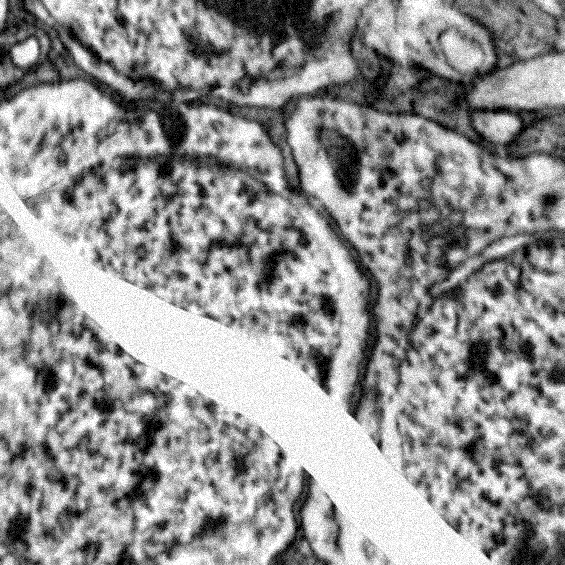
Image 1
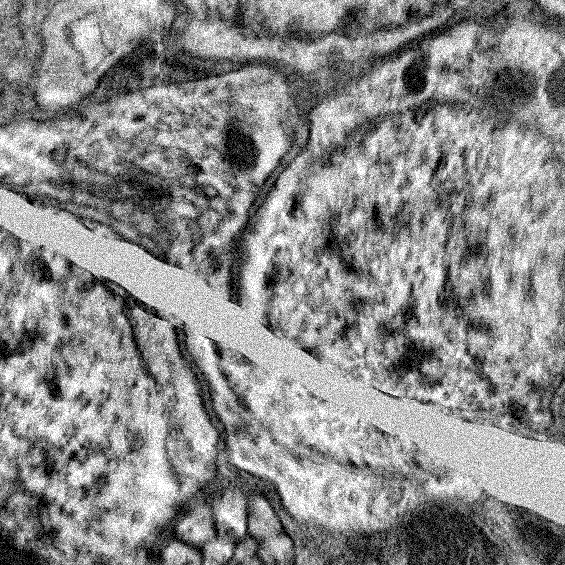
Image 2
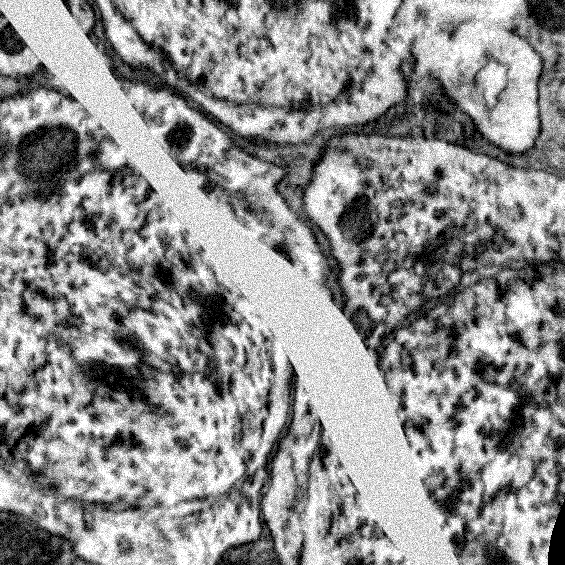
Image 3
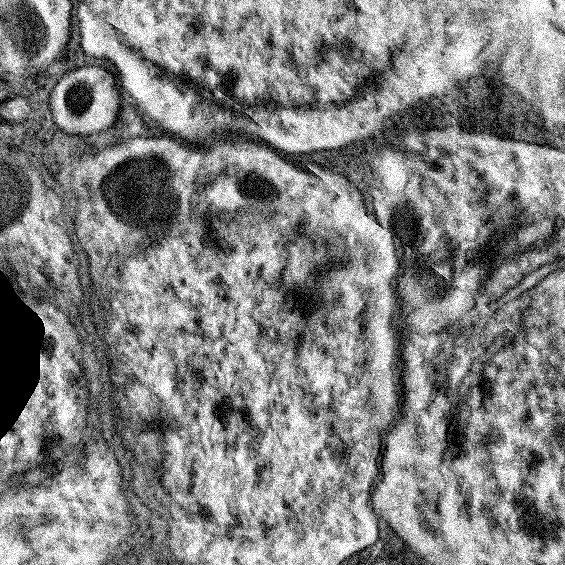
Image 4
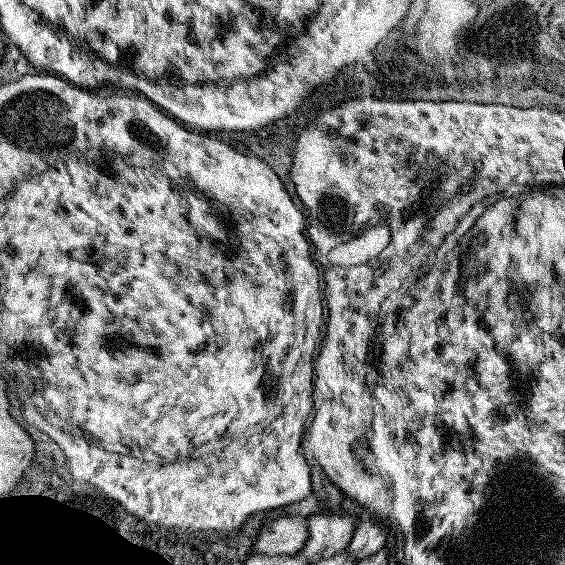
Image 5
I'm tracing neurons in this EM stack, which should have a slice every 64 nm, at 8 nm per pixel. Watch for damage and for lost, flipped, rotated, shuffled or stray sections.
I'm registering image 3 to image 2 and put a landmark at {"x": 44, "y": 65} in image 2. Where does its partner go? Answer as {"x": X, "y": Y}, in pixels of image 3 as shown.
{"x": 527, "y": 107}

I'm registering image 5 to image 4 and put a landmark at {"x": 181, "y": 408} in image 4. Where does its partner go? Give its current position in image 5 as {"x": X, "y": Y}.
{"x": 51, "y": 335}

